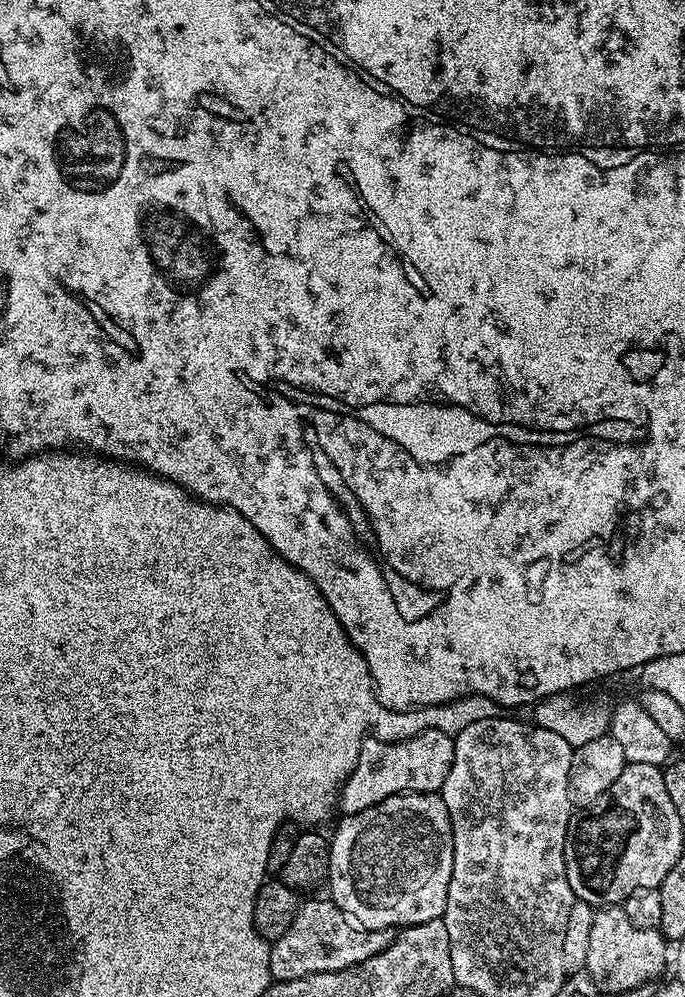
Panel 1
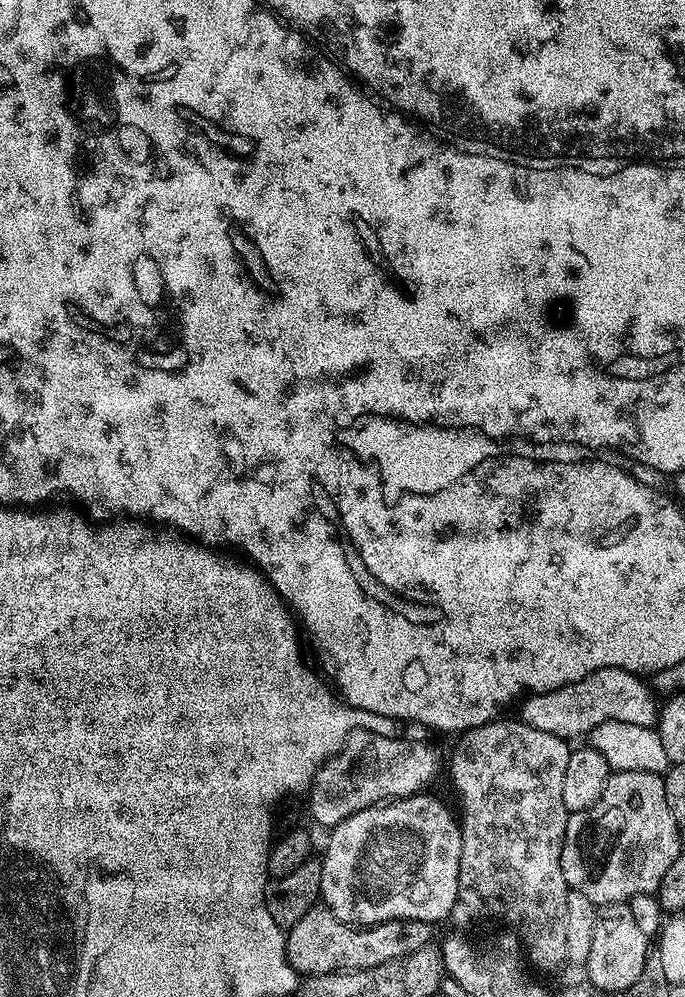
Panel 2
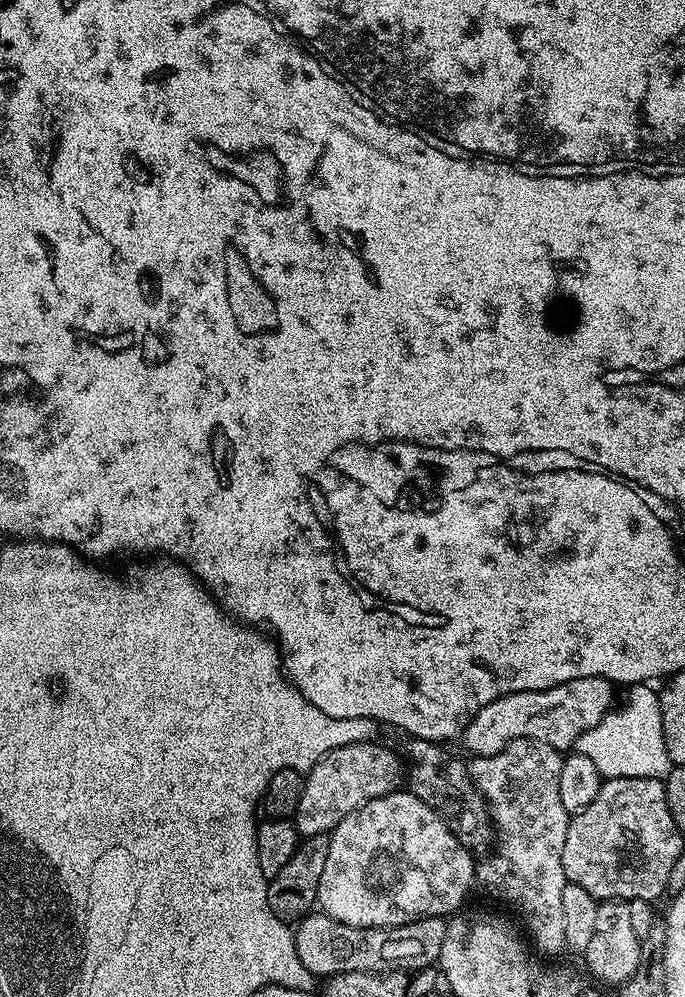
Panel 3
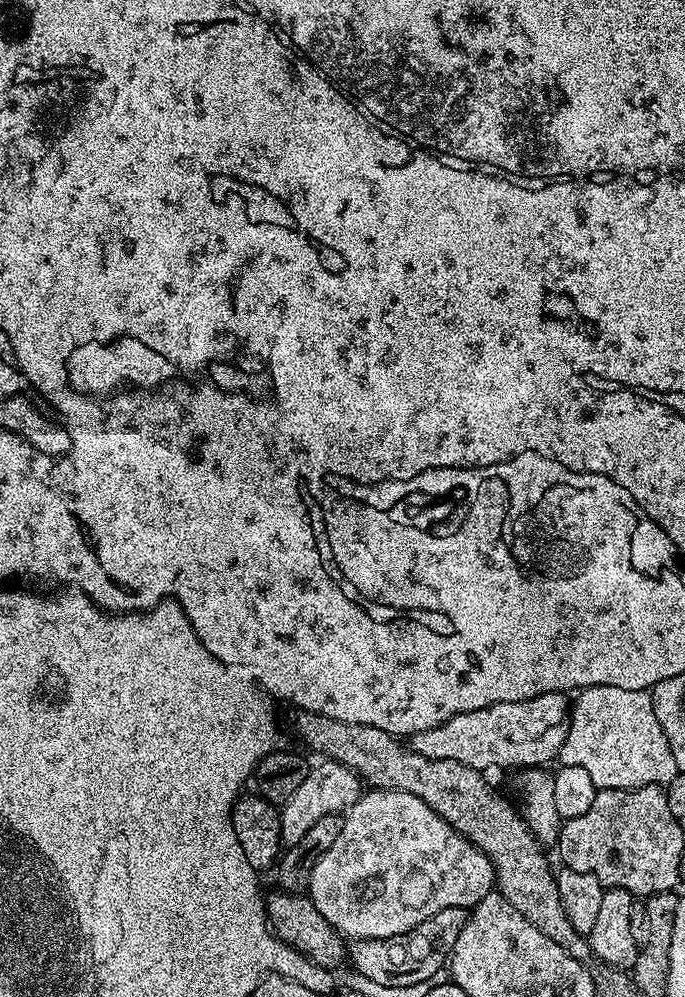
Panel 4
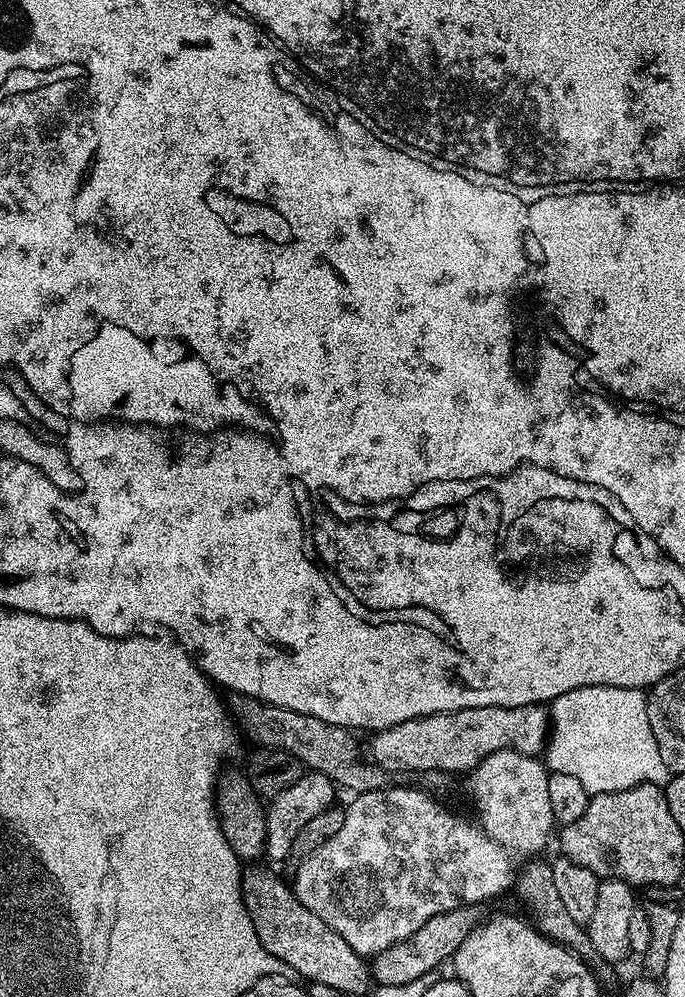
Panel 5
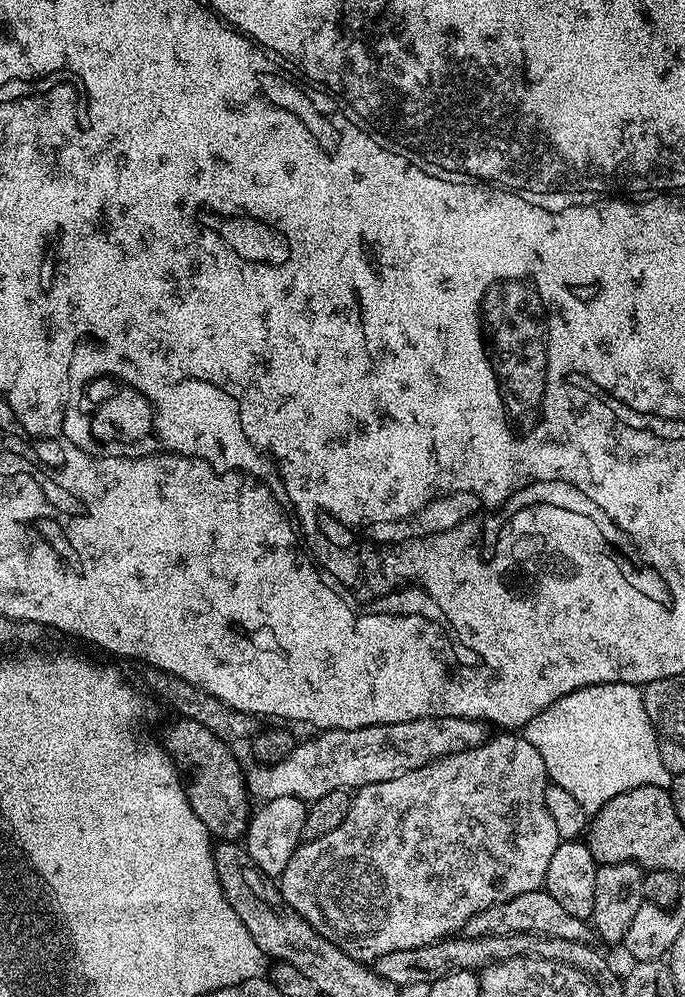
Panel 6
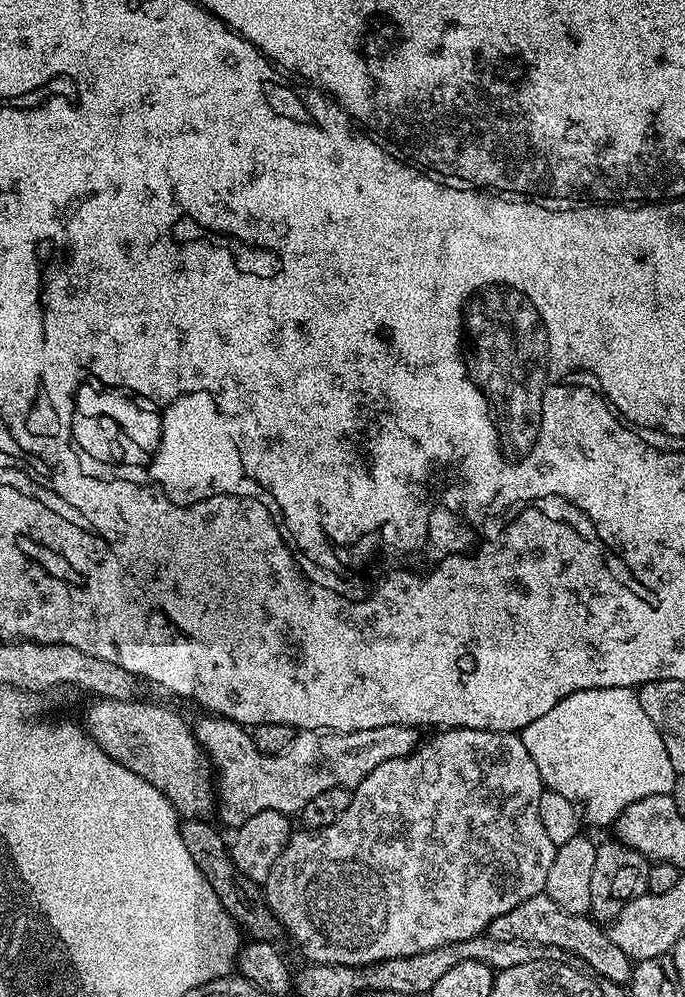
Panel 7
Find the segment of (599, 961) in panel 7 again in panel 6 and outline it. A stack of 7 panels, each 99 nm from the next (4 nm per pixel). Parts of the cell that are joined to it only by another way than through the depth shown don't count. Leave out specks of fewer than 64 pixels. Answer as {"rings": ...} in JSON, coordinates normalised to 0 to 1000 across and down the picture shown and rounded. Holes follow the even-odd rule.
{"rings":[[[781,891],[768,897],[756,897],[739,905],[727,905],[686,921],[677,927],[676,938],[686,941],[704,941],[705,939],[737,939],[739,937],[791,937],[812,941],[832,941],[834,943],[860,942],[861,931],[854,924],[838,921],[826,912],[803,901],[803,897],[793,891]]]}

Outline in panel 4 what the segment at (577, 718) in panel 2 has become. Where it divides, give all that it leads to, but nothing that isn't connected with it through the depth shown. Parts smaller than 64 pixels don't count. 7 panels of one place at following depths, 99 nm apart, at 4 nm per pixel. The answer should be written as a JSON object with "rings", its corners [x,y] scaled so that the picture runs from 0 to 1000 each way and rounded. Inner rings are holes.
{"rings":[[[799,694],[797,696],[785,696],[780,700],[768,700],[756,704],[727,704],[715,708],[704,708],[698,712],[686,712],[674,716],[663,716],[663,720],[657,720],[651,724],[645,724],[639,728],[634,728],[625,732],[606,734],[599,739],[599,749],[610,756],[616,756],[622,760],[651,760],[657,764],[674,764],[674,768],[686,768],[702,772],[714,772],[712,770],[730,770],[734,766],[759,766],[765,770],[781,770],[784,768],[804,767],[804,762],[810,763],[818,757],[818,749],[820,744],[829,742],[829,720],[832,717],[832,702],[831,699],[820,694]]]}

